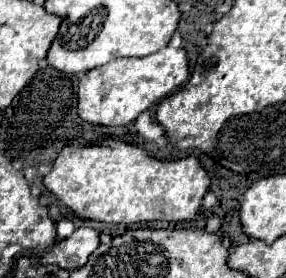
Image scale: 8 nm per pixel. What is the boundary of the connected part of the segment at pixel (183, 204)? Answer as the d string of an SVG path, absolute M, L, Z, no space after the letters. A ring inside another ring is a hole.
M119 142L117 148L101 144L65 146L43 178L45 188L83 220L107 224L137 222L189 222L195 218L211 178L195 156L179 160L151 158L143 148Z

